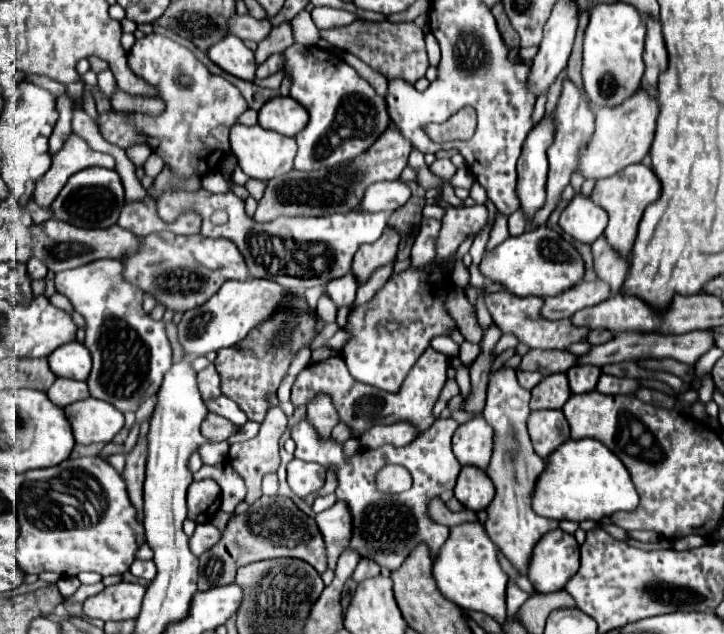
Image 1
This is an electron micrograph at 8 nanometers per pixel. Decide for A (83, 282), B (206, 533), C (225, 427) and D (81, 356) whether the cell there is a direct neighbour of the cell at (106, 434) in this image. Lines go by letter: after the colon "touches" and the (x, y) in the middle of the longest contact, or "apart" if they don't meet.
A: touches (108, 402)
B: apart
C: apart
D: apart

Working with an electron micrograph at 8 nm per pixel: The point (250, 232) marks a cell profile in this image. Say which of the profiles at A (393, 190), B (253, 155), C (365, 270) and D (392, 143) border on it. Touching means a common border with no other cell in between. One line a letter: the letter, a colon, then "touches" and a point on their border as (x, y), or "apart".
A: touches (373, 212)
B: apart
C: touches (364, 243)
D: touches (303, 215)

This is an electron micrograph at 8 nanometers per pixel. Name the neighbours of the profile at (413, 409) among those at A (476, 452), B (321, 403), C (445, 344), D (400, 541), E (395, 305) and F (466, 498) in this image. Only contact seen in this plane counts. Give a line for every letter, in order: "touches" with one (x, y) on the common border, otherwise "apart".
A: apart
B: touches (331, 403)
C: touches (440, 352)
D: touches (427, 428)
E: touches (374, 385)
F: apart

